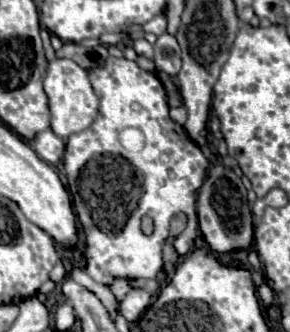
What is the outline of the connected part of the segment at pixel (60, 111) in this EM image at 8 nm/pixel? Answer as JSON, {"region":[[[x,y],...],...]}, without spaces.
{"region":[[[52,60],[48,66],[48,74],[44,78],[44,90],[48,94],[48,106],[52,114],[52,130],[60,138],[68,138],[70,134],[82,132],[92,124],[92,120],[98,114],[98,96],[92,90],[92,84],[88,80],[88,72],[80,68],[72,60]]]}

